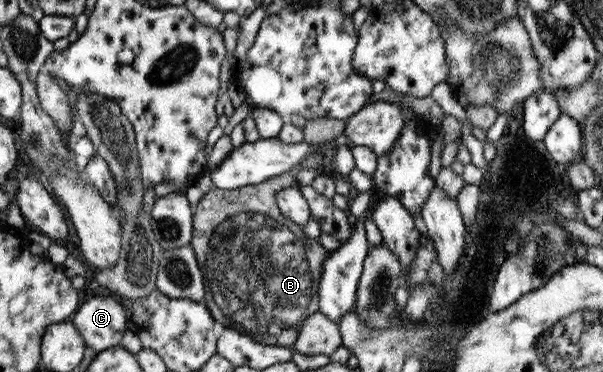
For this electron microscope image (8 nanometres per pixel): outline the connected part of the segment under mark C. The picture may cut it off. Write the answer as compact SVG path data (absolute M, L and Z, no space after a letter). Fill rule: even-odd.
M92 296L84 301L69 319L86 348L96 353L119 345L124 331L130 328L120 302L110 296Z

